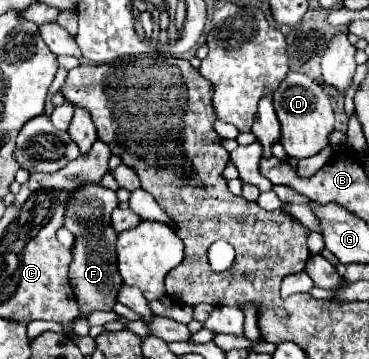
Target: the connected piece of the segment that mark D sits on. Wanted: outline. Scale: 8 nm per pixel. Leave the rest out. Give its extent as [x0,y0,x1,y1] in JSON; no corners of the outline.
[274,72,334,158]

